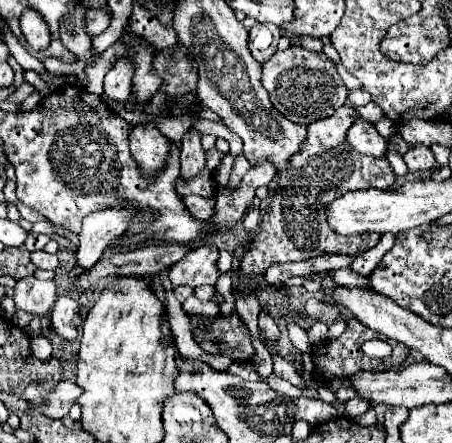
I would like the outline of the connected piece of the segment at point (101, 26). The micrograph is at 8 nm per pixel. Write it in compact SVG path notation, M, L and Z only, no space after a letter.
M89 9L85 15L87 21L87 33L97 36L107 29L112 19L112 15L105 10Z

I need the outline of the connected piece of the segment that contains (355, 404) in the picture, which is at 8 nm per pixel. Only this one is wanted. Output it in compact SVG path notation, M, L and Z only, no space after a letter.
M359 397L349 399L349 401L345 403L345 417L357 419L357 417L363 415L367 409L369 409L369 403L367 403L367 401L363 401L363 399L359 399Z

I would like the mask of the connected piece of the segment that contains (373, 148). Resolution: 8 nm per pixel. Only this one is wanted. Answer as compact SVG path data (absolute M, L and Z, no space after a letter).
M355 121L355 125L347 133L347 141L361 155L383 157L387 151L387 141L377 133L375 125L369 121Z

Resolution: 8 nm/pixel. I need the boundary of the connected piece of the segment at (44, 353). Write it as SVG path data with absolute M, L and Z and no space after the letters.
M43 335L31 337L31 351L33 351L33 355L37 355L37 359L47 361L51 357L51 343L49 343L49 339L45 339Z

